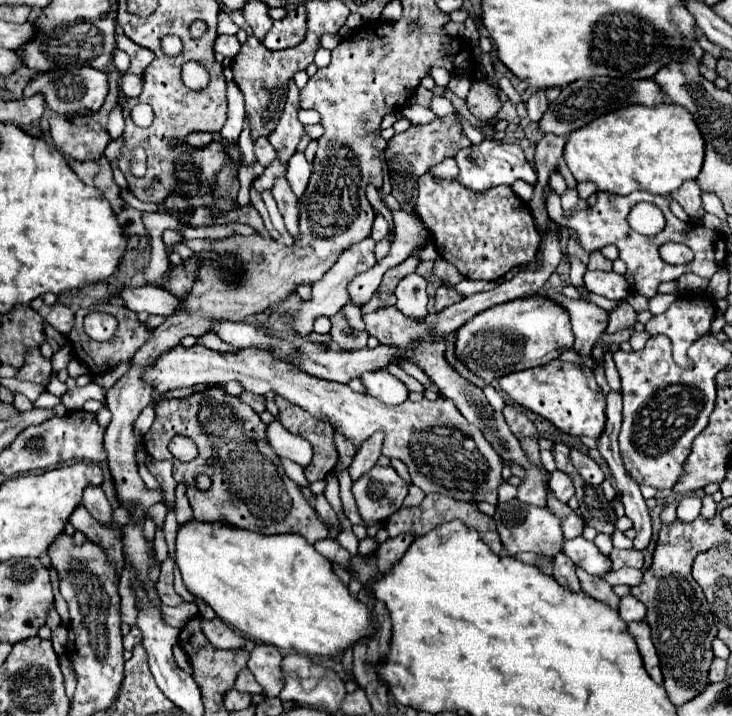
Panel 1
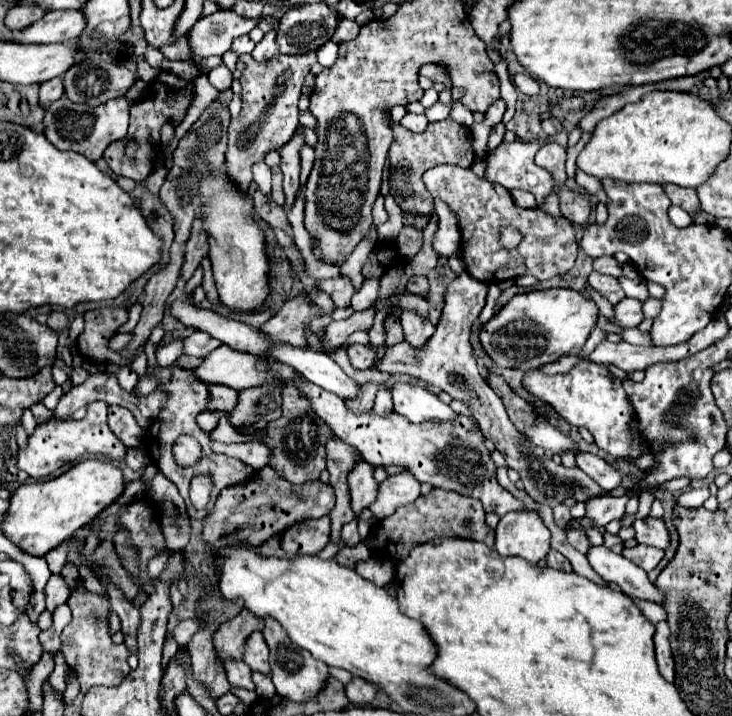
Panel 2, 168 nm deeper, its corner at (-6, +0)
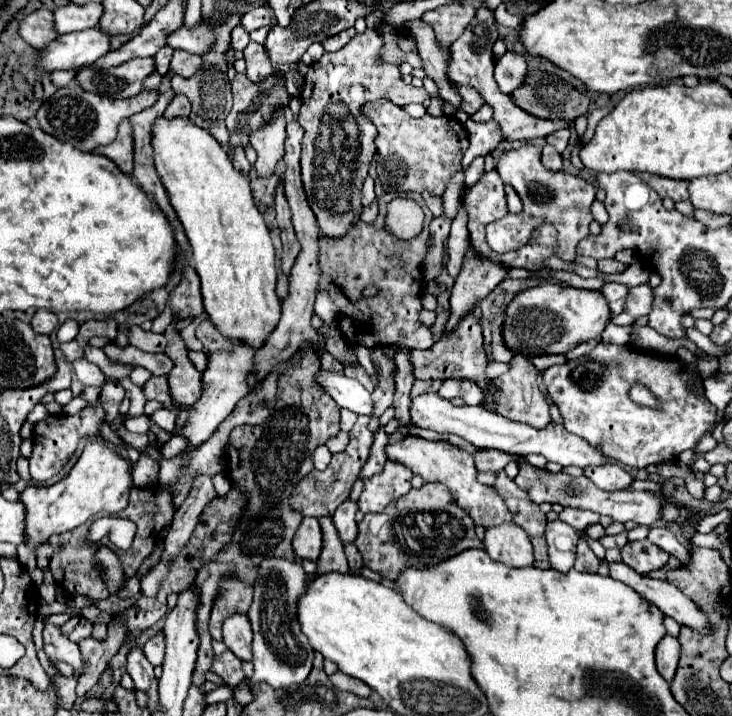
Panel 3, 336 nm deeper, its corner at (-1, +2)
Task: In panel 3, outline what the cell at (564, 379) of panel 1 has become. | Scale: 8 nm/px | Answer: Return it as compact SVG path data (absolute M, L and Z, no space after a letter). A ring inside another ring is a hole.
M600 341L590 353L578 359L568 361L564 365L548 367L542 373L542 377L544 377L550 399L560 409L564 429L578 437L584 437L590 445L604 451L604 455L608 455L612 461L618 461L634 469L644 469L648 465L658 465L658 463L676 459L682 451L692 449L716 421L716 407L704 397L702 379L692 363L684 361L682 365L682 361L676 357L646 353L638 349L634 343L614 345L614 343ZM632 385L650 387L652 395L656 395L660 405L644 407L634 403L628 397L628 391L632 389Z

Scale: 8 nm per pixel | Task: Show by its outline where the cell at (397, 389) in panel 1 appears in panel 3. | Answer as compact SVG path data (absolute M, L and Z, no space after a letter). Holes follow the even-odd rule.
M424 393L412 399L412 421L414 425L422 427L422 429L432 429L436 433L452 433L458 435L462 439L466 439L468 443L472 443L478 449L498 449L504 453L516 453L516 455L528 455L528 453L540 453L544 455L548 461L560 463L560 465L576 465L580 469L584 467L600 467L604 463L608 463L608 457L604 457L602 451L596 451L596 447L592 447L590 443L586 443L586 439L568 433L562 425L558 423L548 423L544 429L534 429L530 425L524 423L516 423L510 421L502 415L496 415L484 407L456 407L450 401L442 399L438 393Z

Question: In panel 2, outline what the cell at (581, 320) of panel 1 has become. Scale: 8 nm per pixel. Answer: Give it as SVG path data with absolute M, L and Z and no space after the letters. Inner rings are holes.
M625 297L617 305L613 305L613 319L609 319L609 323L627 329L627 327L637 327L641 323L641 319L643 319L641 303Z

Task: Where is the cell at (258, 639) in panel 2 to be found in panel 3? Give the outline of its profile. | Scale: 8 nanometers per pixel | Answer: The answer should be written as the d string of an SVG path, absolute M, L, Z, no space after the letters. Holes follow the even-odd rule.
M230 615L230 619L222 625L222 633L224 643L230 647L230 651L234 651L236 657L242 661L252 659L252 629L246 615Z

